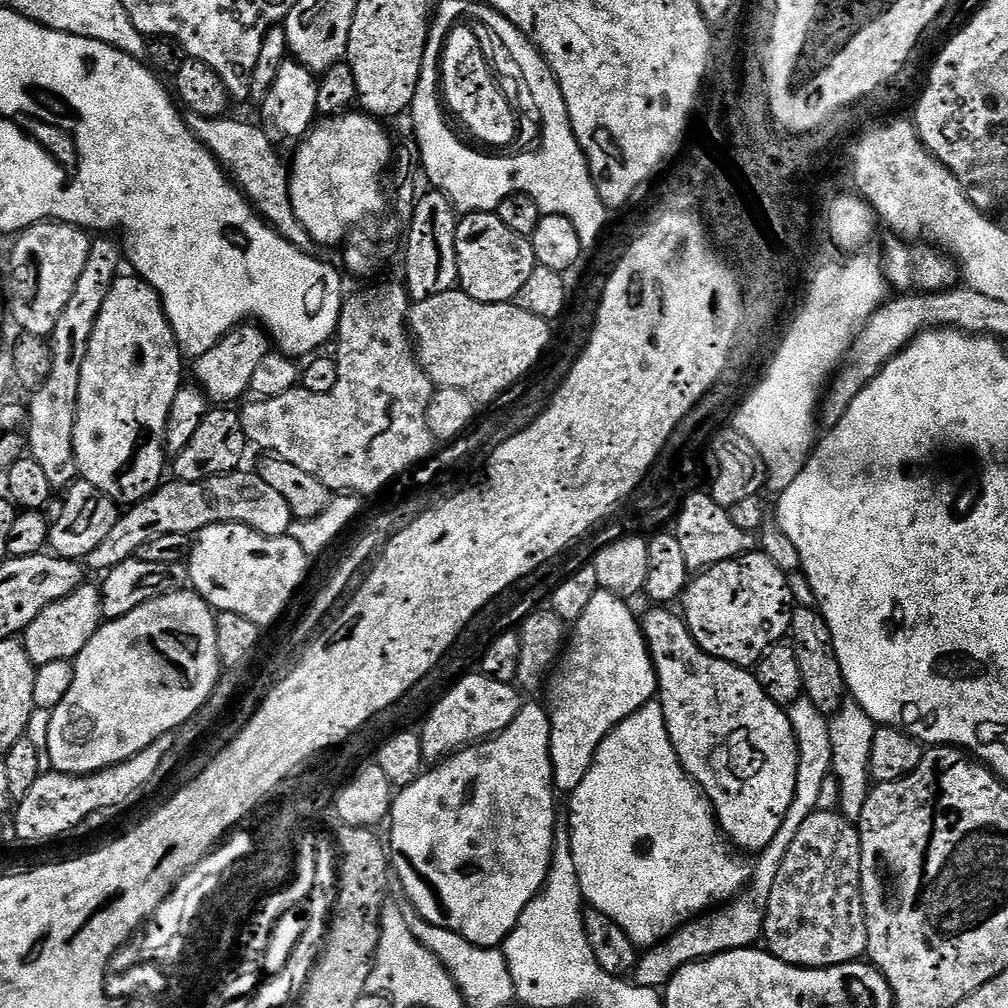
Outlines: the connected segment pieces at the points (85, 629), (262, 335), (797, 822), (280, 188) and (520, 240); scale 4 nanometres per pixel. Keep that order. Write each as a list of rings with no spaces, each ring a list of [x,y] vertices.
[[[91,582],[79,584],[66,598],[58,602],[50,602],[34,622],[25,628],[22,639],[26,648],[26,654],[30,654],[30,662],[37,666],[46,662],[58,662],[59,660],[75,661],[79,652],[84,649],[86,642],[90,642],[93,634],[100,629],[104,607],[100,601],[101,589],[96,588]]]
[[[239,325],[228,332],[206,354],[193,361],[195,376],[193,379],[203,389],[204,395],[213,405],[231,405],[244,392],[246,394],[250,390],[249,384],[254,371],[271,348],[272,344],[268,334],[259,325]]]
[[[806,698],[795,700],[787,713],[798,750],[798,778],[794,802],[790,802],[790,810],[786,810],[786,818],[782,818],[782,826],[778,834],[774,834],[774,842],[770,842],[770,846],[766,846],[763,852],[759,853],[757,860],[760,861],[754,864],[750,887],[731,902],[693,919],[683,928],[678,928],[673,936],[647,949],[633,969],[633,983],[647,988],[662,988],[662,985],[667,981],[669,983],[675,977],[675,972],[686,964],[735,948],[751,948],[761,939],[764,930],[764,908],[768,904],[770,890],[774,886],[774,878],[778,874],[782,858],[786,858],[786,850],[790,850],[790,842],[794,842],[794,834],[798,834],[802,822],[806,822],[806,818],[810,818],[810,814],[821,807],[820,791],[823,790],[824,783],[830,780],[832,772],[829,717],[822,715],[818,706],[814,706]]]
[[[189,115],[187,117],[188,129],[215,156],[221,167],[229,172],[236,186],[267,223],[287,238],[291,244],[305,250],[309,249],[312,243],[294,214],[293,204],[289,200],[288,170],[285,165],[282,167],[277,147],[270,142],[263,127],[230,117],[207,119],[205,116]]]
[[[465,212],[457,219],[454,250],[458,254],[458,288],[478,302],[506,304],[515,301],[518,290],[538,267],[532,241],[514,234],[495,212]]]

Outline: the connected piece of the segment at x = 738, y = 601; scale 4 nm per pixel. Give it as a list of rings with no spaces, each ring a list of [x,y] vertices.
[[[753,550],[747,553],[746,558],[737,558],[734,560],[727,560],[714,568],[705,568],[703,572],[699,573],[689,583],[688,587],[684,589],[682,597],[682,605],[684,604],[684,612],[682,611],[682,619],[688,626],[694,642],[702,651],[711,656],[717,656],[720,660],[725,660],[731,664],[739,664],[741,666],[754,666],[758,661],[764,657],[764,653],[772,647],[773,643],[781,639],[782,634],[787,633],[790,628],[790,593],[788,591],[787,575],[781,574],[777,568],[773,568],[769,560],[765,560],[764,553],[759,550]]]

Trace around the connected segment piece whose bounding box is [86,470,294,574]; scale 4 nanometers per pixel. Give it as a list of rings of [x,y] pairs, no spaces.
[[[244,471],[228,472],[225,476],[206,478],[202,482],[182,482],[173,479],[172,484],[168,484],[169,482],[161,483],[155,492],[151,492],[146,499],[138,501],[137,504],[131,505],[118,518],[114,530],[110,530],[110,534],[106,534],[106,539],[86,558],[87,571],[106,574],[114,566],[133,559],[139,548],[146,546],[146,542],[154,542],[154,538],[162,538],[162,534],[192,536],[211,524],[245,524],[267,536],[289,535],[294,519],[290,506],[286,506],[286,501],[272,487],[266,486],[266,482],[262,482],[262,478],[257,476],[255,471]]]

